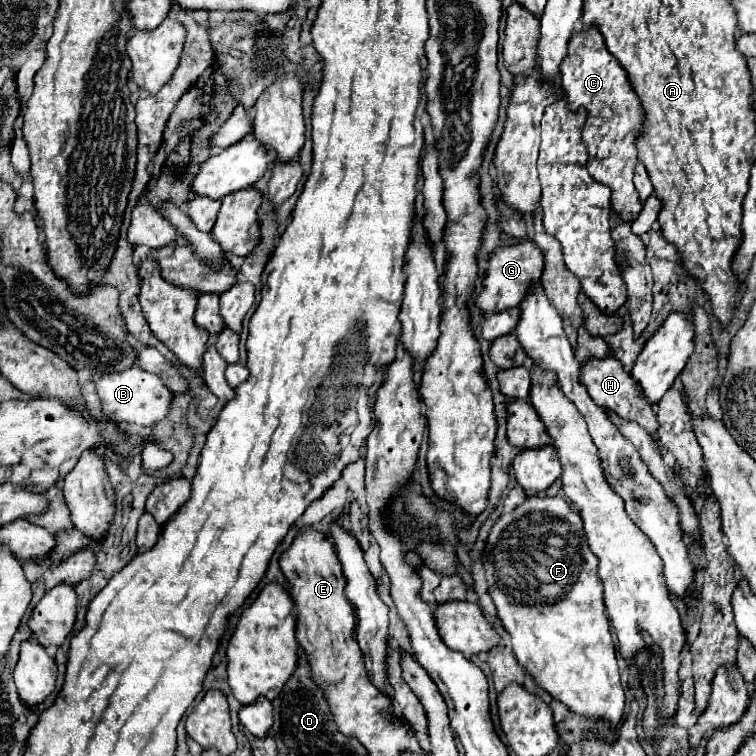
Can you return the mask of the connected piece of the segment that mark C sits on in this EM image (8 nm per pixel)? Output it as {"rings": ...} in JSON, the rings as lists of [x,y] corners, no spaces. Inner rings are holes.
{"rings":[[[597,26],[579,30],[569,40],[569,50],[561,62],[563,90],[567,107],[572,112],[581,107],[587,109],[589,116],[583,128],[583,142],[589,152],[587,170],[599,182],[613,190],[611,206],[621,218],[635,218],[641,210],[639,194],[633,186],[633,174],[637,164],[637,136],[643,128],[643,108],[633,92],[625,70],[605,48],[605,40]]]}

